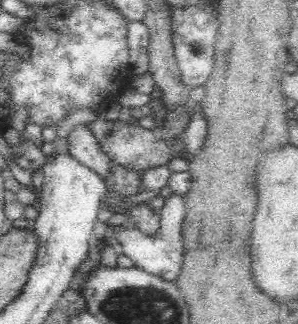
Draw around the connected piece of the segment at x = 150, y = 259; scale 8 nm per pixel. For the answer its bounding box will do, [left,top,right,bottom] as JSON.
[109,195,184,284]

